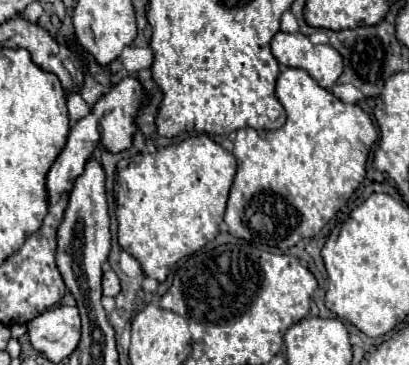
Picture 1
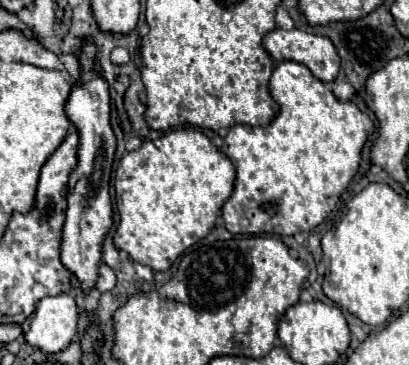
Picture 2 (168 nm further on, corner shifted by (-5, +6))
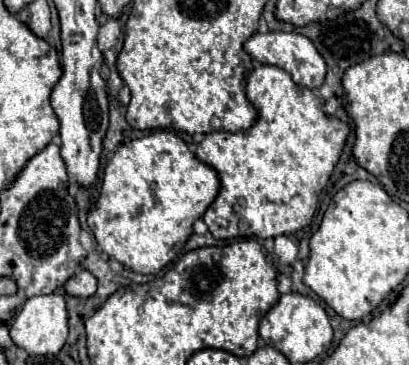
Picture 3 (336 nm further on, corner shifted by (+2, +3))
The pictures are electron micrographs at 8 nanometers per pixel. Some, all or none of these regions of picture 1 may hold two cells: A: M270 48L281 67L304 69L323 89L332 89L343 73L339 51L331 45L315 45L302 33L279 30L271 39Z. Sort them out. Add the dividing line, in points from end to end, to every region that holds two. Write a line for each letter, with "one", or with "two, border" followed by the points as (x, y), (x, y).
A: one

